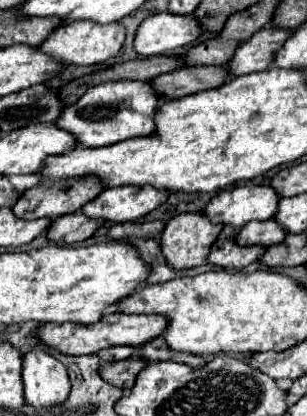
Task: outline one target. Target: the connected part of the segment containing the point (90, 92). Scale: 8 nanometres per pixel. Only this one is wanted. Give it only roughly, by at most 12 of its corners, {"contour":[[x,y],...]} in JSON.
{"contour":[[147,81],[87,89],[55,123],[81,147],[155,131]]}

